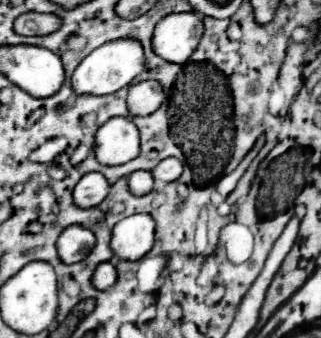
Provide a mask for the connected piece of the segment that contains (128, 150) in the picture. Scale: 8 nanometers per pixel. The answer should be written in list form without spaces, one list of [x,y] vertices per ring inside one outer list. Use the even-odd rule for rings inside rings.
[[[110,118],[100,126],[94,140],[94,154],[104,166],[126,164],[136,158],[140,154],[140,140],[132,118]]]

